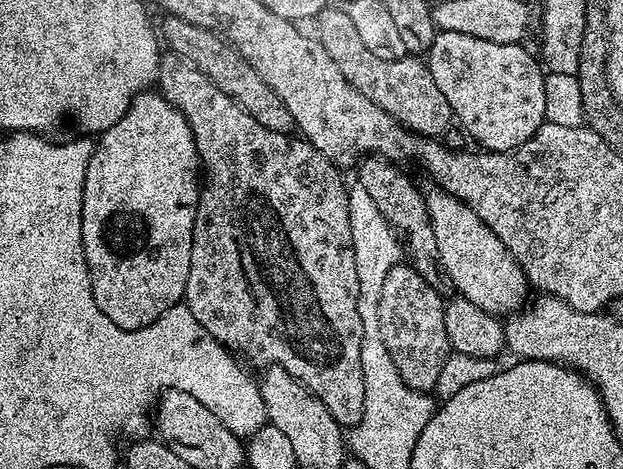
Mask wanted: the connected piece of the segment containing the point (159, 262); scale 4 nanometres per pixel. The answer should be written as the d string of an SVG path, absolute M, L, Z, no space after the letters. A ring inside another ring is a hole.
M140 97L135 100L135 110L156 111L152 119L143 123L140 119L125 117L119 124L112 128L111 132L103 136L104 144L97 146L90 157L90 165L86 169L86 185L84 186L84 196L82 197L82 245L84 246L84 256L86 265L90 273L92 282L92 296L98 305L98 309L109 319L119 320L119 315L125 315L128 319L136 319L140 315L140 306L153 299L156 302L157 316L164 315L171 307L177 306L184 298L186 289L186 277L190 277L190 245L192 244L192 230L196 220L196 206L200 204L200 193L202 190L202 168L200 159L196 155L196 146L194 137L190 133L188 124L181 121L171 110L168 102L162 97L148 99L149 97Z

